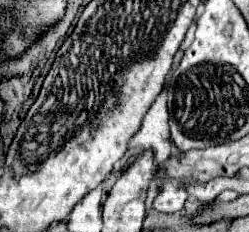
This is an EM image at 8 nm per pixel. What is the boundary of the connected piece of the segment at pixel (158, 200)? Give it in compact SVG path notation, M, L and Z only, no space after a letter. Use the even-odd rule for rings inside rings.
M164 181L158 197L154 197L154 203L152 207L156 211L162 211L162 213L176 213L184 207L184 201L186 201L186 191L184 189L178 189L172 181Z

